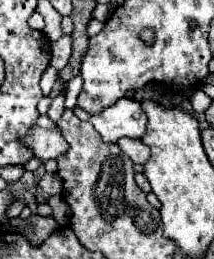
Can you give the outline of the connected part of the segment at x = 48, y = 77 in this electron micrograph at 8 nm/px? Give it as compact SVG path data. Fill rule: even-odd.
M47 66L47 70L45 70L43 76L41 76L41 90L43 90L45 96L51 94L55 82L57 82L57 70L55 70L53 66Z

